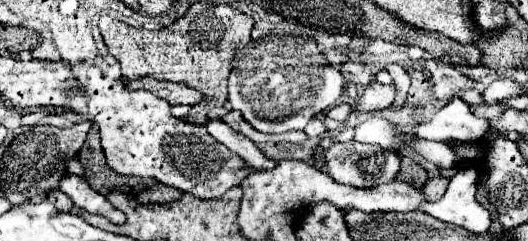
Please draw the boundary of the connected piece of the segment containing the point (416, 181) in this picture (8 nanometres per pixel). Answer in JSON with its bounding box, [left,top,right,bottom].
[396,158,428,190]

